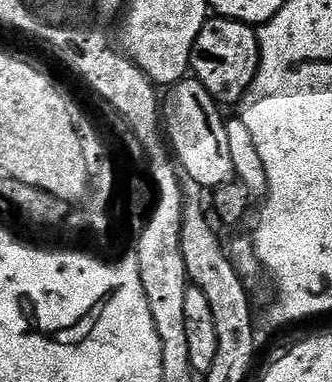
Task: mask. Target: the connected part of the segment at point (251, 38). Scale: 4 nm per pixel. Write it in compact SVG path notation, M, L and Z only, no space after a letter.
M210 17L206 19L195 45L191 49L189 69L192 78L201 82L203 89L219 105L240 104L257 76L261 64L261 40L258 32L248 23L237 19Z

